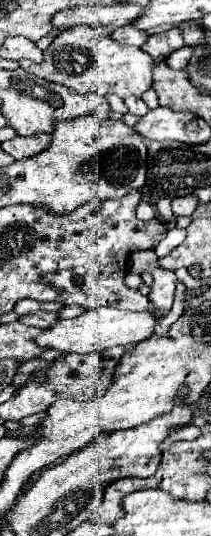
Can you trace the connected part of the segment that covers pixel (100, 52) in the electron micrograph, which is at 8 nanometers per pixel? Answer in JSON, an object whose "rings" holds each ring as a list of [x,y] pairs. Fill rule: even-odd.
{"rings":[[[76,26],[70,30],[64,30],[54,38],[54,42],[44,50],[42,64],[20,60],[20,66],[48,82],[62,84],[70,90],[76,90],[78,94],[94,92],[100,96],[116,94],[122,100],[128,96],[142,96],[152,86],[152,64],[156,60],[134,46],[120,46],[116,40],[112,40],[104,30],[92,28],[92,26]],[[72,64],[80,64],[76,70],[72,70]]]}

